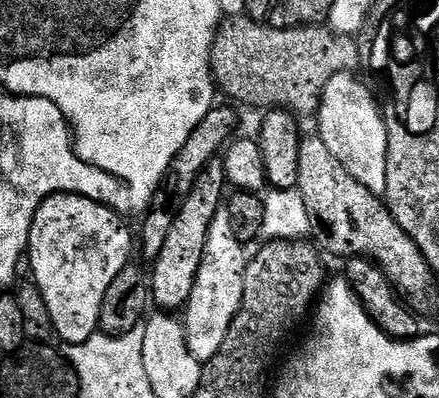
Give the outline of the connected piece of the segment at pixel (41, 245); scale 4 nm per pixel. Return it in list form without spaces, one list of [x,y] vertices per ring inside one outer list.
[[[59,195],[45,200],[32,223],[26,260],[27,263],[29,260],[37,264],[33,266],[30,276],[36,281],[38,290],[42,290],[42,298],[46,298],[46,310],[50,310],[53,333],[57,337],[61,336],[65,345],[84,344],[91,336],[97,335],[104,299],[123,269],[129,267],[132,236],[120,220],[123,219],[105,204],[93,201],[83,203],[79,198]]]

